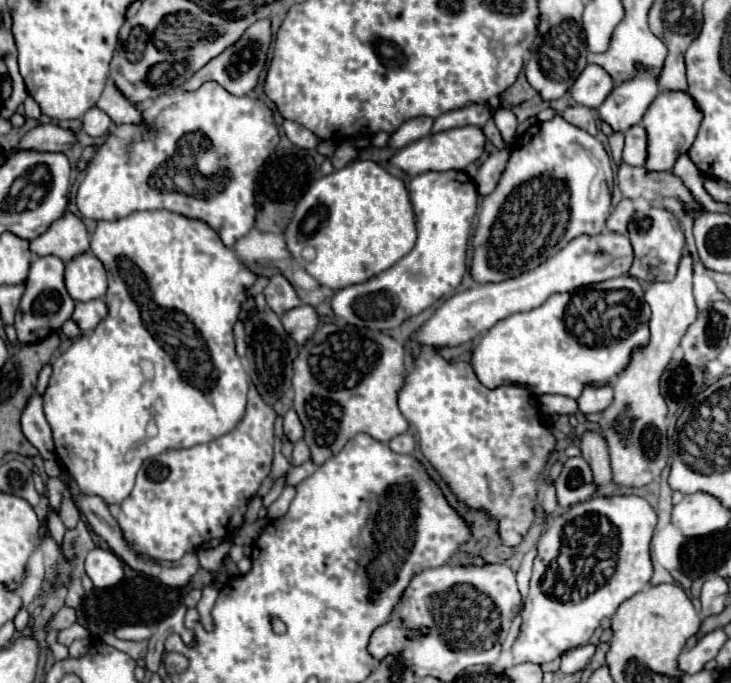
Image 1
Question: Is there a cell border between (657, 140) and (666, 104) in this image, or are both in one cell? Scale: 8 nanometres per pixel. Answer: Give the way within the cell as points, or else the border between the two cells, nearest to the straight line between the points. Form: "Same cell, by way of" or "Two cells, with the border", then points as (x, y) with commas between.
Same cell, by way of (662, 141)

